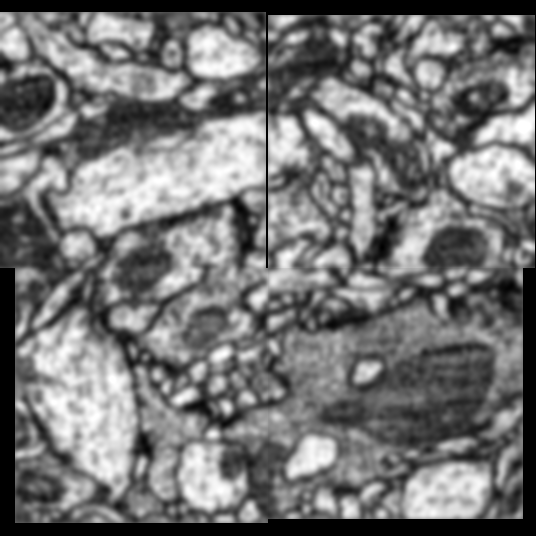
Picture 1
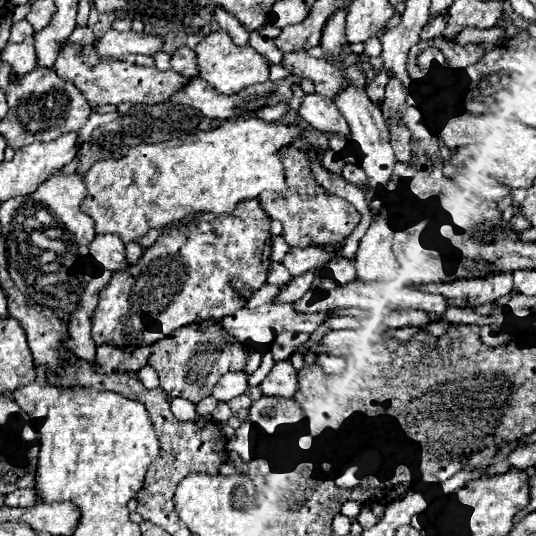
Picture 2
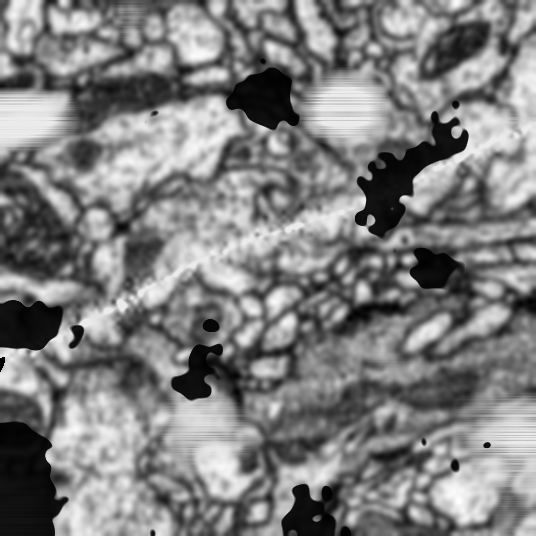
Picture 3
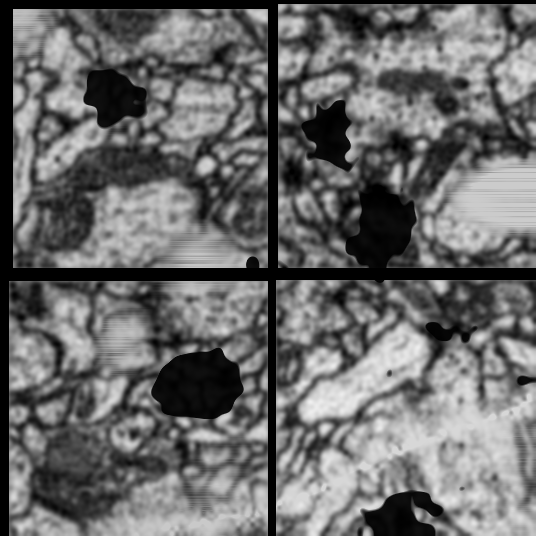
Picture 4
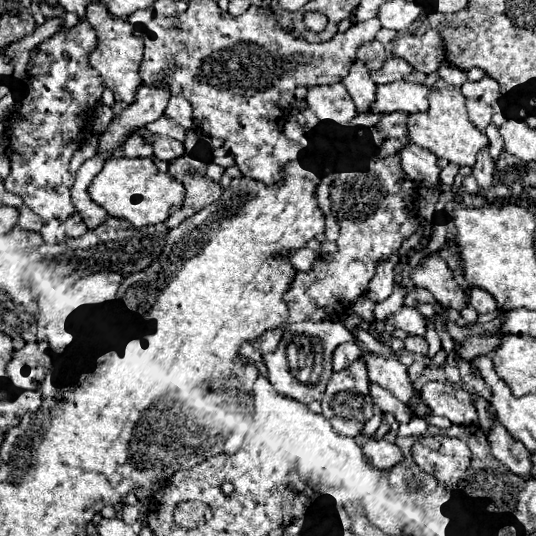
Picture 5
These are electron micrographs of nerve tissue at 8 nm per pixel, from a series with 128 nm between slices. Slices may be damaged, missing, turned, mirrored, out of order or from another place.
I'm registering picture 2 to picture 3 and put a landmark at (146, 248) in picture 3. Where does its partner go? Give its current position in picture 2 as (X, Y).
(162, 280)

